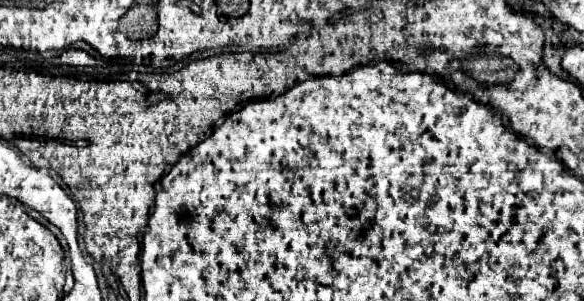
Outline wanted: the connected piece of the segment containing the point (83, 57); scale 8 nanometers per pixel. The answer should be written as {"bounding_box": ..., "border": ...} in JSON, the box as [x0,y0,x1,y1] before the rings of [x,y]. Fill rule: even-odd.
{"bounding_box":[59,50,95,66],"border":[[[67,50],[59,56],[59,62],[69,64],[69,66],[95,66],[95,58],[91,58],[83,50]]]}

